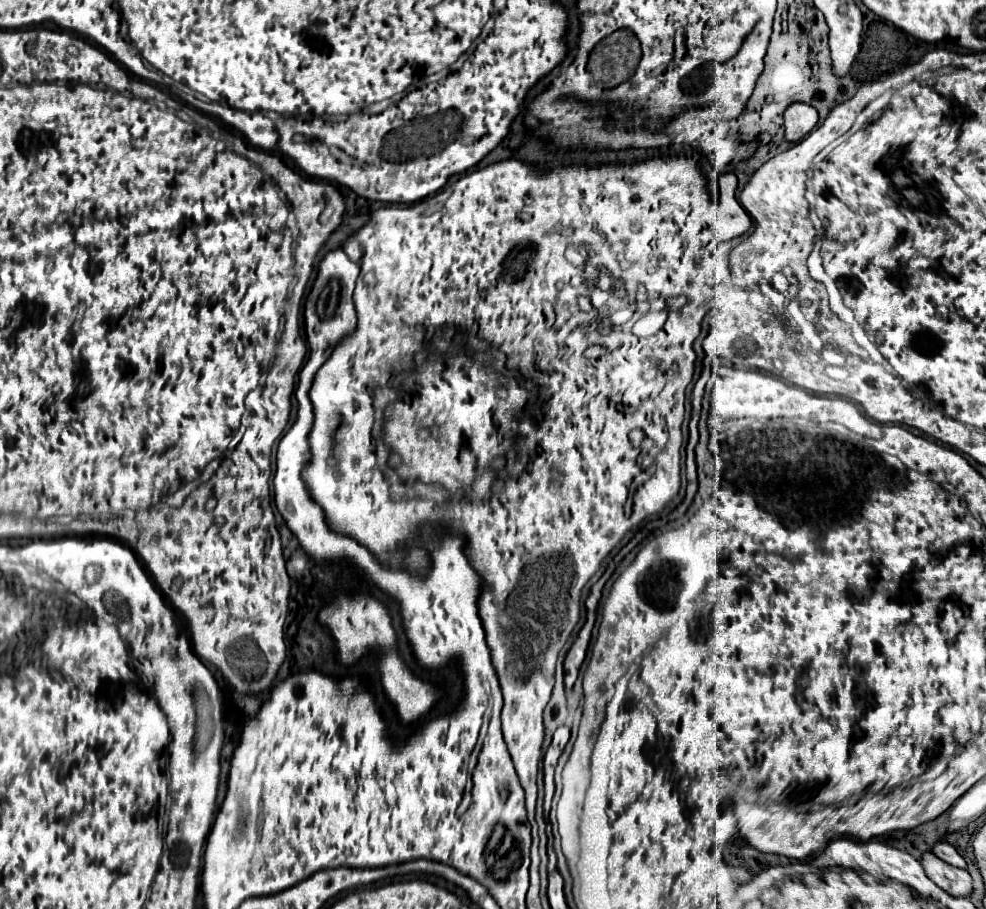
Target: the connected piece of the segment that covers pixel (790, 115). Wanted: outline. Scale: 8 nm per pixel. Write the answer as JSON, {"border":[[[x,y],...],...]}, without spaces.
{"border":[[[793,102],[785,110],[785,138],[789,142],[799,142],[815,128],[817,120],[819,120],[817,110],[811,104]]]}

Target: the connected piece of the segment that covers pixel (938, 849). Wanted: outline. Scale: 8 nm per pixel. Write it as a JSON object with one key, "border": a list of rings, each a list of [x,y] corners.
{"border":[[[937,842],[935,846],[933,846],[933,854],[935,856],[939,856],[941,860],[945,860],[947,864],[951,864],[951,866],[957,866],[957,868],[967,868],[967,862],[965,862],[965,858],[957,852],[957,848],[955,846],[951,846],[949,842]]]}

